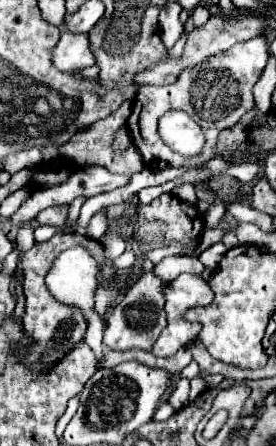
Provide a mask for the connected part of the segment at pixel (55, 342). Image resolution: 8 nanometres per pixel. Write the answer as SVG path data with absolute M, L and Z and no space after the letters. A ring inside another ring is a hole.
M62 231L44 243L34 243L34 247L22 253L20 257L20 267L24 275L24 295L26 295L26 317L22 321L22 329L32 339L32 345L28 347L26 355L22 355L22 363L28 365L30 371L36 371L40 375L50 371L50 367L54 367L58 361L62 361L68 355L68 351L72 351L78 345L78 341L82 341L86 335L86 319L82 311L78 311L78 307L66 307L64 303L58 303L50 295L46 281L44 281L46 271L50 269L50 263L54 263L54 259L62 251L76 247L76 245L86 247L94 255L96 263L102 263L102 245L96 239L80 237L70 231Z

